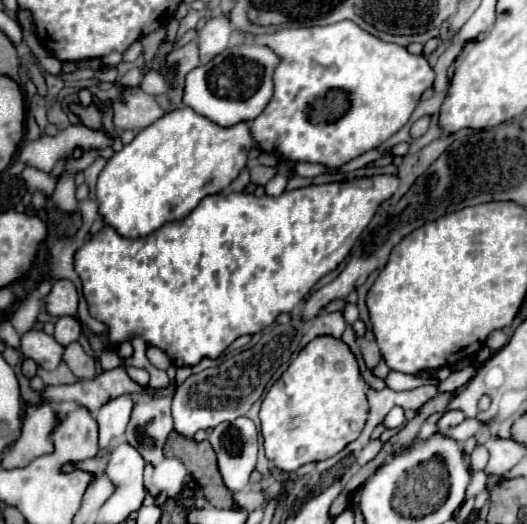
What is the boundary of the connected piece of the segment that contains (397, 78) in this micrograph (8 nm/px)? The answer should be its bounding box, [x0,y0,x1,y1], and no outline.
[241,21,435,167]

